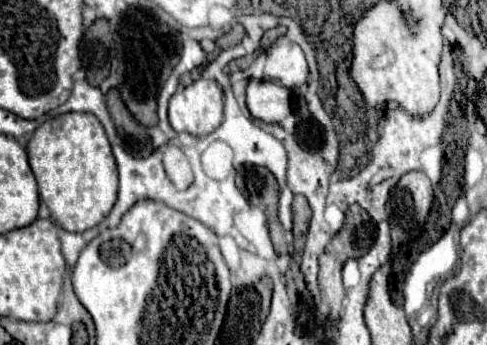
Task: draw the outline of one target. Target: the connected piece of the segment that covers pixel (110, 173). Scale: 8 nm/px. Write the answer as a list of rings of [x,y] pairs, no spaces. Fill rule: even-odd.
[[[66,112],[46,120],[28,142],[28,160],[38,180],[42,202],[66,232],[94,228],[110,214],[118,192],[118,168],[106,132],[96,116]]]

